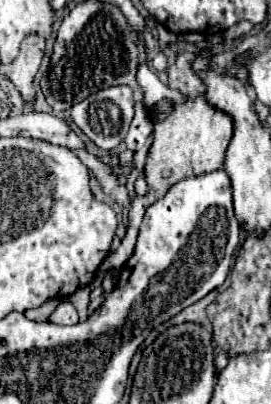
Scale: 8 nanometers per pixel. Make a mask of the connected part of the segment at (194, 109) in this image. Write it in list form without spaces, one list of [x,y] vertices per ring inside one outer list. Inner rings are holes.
[[[205,98],[189,100],[185,104],[175,106],[173,112],[165,120],[161,120],[153,126],[153,144],[149,148],[147,162],[143,168],[145,182],[147,182],[149,190],[145,196],[137,196],[137,194],[133,196],[133,202],[129,208],[127,234],[121,240],[121,246],[103,260],[103,264],[101,264],[103,272],[107,272],[111,268],[121,268],[131,258],[137,242],[139,224],[143,220],[147,206],[151,206],[153,202],[163,198],[175,182],[179,182],[187,176],[201,176],[201,174],[215,172],[215,170],[223,168],[223,160],[225,160],[225,152],[227,152],[231,134],[233,134],[231,118],[225,112],[209,106],[205,102]]]

